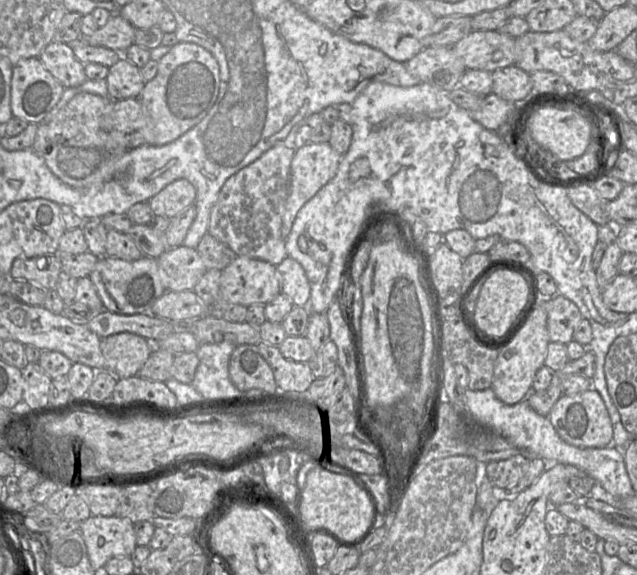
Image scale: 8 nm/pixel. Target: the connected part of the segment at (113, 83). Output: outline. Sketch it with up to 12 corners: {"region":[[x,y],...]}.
{"region":[[125,57],[109,67],[108,97],[138,98],[145,81]]}

